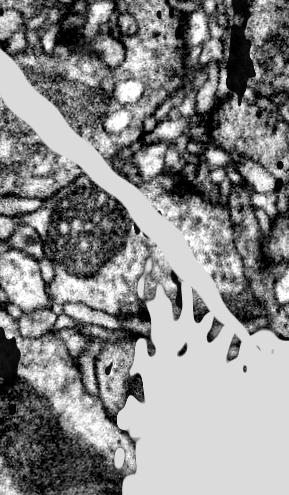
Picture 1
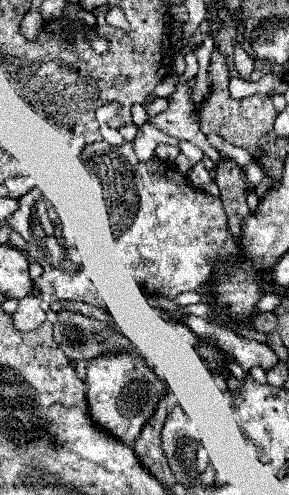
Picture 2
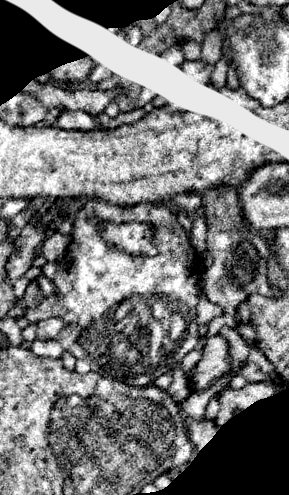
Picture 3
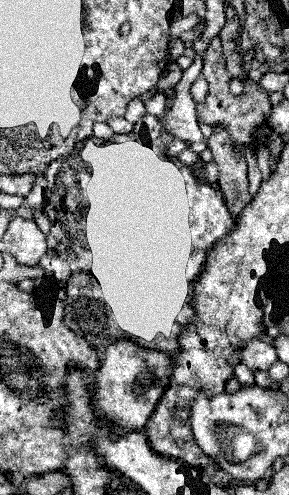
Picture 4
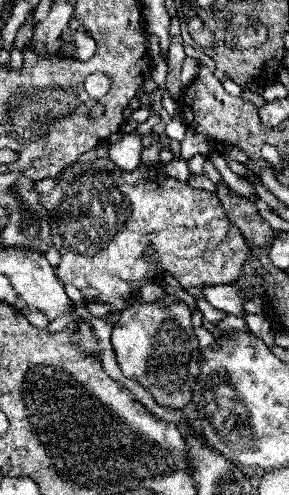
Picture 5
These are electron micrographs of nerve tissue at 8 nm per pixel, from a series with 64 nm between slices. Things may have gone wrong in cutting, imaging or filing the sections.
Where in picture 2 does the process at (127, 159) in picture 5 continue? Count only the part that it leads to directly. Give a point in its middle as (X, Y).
(149, 136)

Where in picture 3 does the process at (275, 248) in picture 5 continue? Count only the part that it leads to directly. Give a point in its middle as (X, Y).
(69, 119)

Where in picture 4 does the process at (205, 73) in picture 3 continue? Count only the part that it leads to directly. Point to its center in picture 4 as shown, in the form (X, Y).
(257, 356)

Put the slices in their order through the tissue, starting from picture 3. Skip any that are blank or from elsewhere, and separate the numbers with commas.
3, 4, 2, 1, 5

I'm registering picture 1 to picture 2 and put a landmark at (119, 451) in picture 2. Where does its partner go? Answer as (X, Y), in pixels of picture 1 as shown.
(129, 455)

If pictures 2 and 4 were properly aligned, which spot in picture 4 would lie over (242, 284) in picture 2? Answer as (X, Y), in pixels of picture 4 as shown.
(241, 278)

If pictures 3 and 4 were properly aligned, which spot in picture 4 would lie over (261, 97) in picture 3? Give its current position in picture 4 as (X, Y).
(208, 408)

